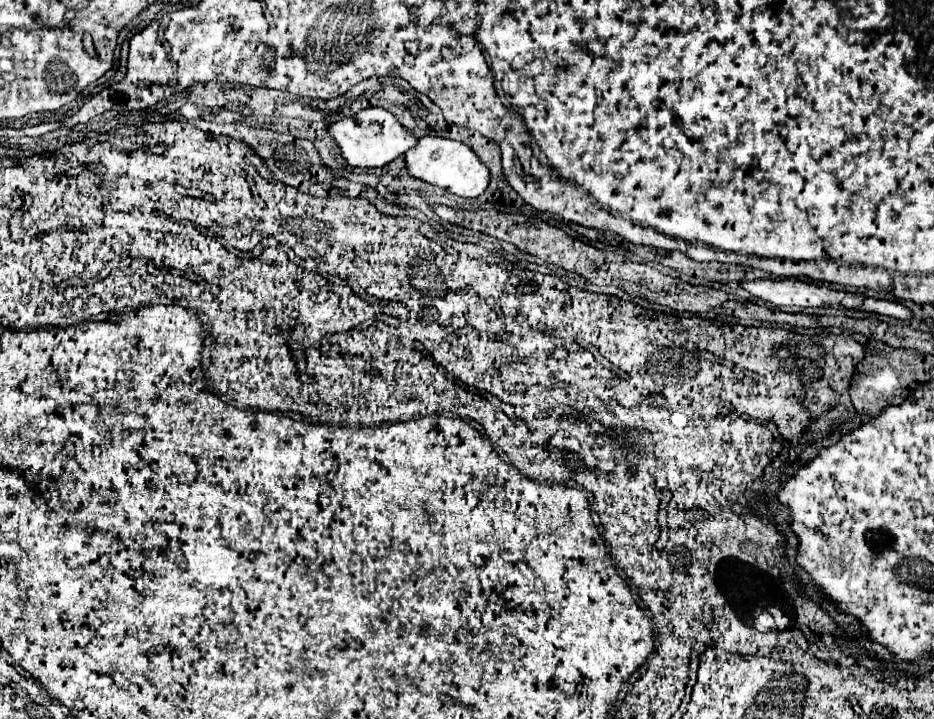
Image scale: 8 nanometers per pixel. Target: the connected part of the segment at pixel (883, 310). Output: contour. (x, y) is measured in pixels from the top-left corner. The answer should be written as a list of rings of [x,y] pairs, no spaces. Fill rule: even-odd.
[[[863,296],[863,308],[867,312],[875,312],[875,314],[883,314],[883,316],[891,316],[891,318],[899,318],[903,322],[911,320],[913,318],[913,312],[897,302],[897,300],[877,300],[877,298],[869,298],[869,296]]]

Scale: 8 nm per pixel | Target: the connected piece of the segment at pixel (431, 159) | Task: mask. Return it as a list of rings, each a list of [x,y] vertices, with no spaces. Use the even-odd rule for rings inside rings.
[[[439,136],[419,138],[419,144],[405,154],[405,162],[407,162],[407,170],[411,176],[421,178],[429,184],[435,184],[461,198],[481,196],[487,190],[489,180],[491,180],[489,168],[477,158],[477,154],[467,144],[455,142],[449,138],[439,138]]]

